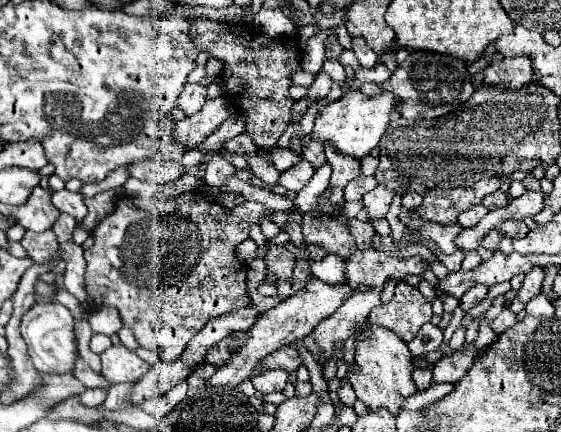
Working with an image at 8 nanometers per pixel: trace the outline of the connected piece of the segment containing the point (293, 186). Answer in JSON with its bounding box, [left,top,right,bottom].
[278,159,314,191]

